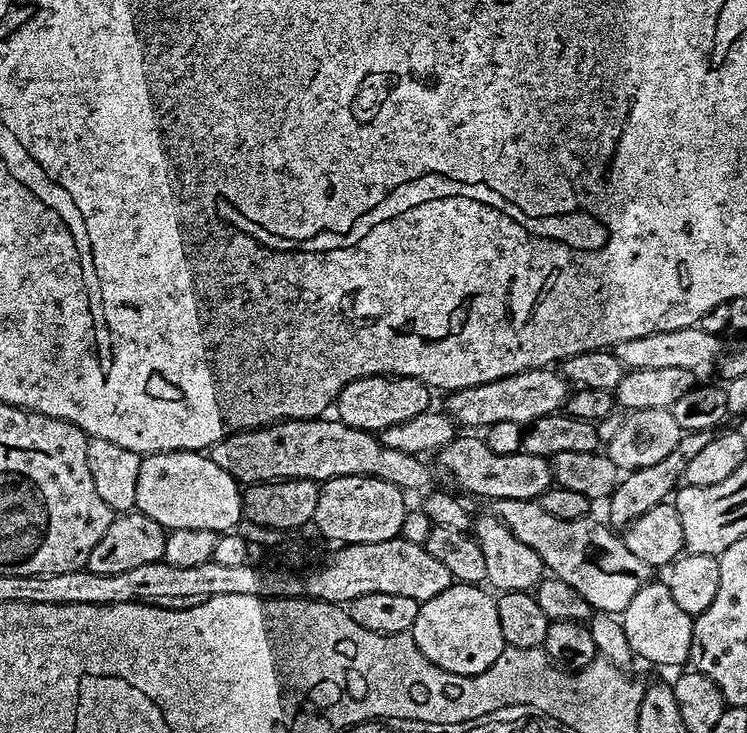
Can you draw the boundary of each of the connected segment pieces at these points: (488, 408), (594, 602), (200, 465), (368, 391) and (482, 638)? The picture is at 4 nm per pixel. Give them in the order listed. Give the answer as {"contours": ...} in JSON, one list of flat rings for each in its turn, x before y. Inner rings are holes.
{"contours":[[[555,367,531,368,494,382,459,388,447,397,446,411,457,425,464,427,465,424,468,430,480,430,494,422,518,422,527,426,538,418,561,411,567,405,569,395,570,384]],[[535,499,497,500,494,512,518,542,526,542,526,546,542,558,545,569,553,577,572,586,597,613,624,613,626,606,630,606,630,598,634,598,634,594,653,579,654,569,642,562,642,558,630,554,623,539,607,523,599,524,593,518,554,518,554,514,546,514]],[[203,451,154,452,140,461,136,508,166,530,189,528,223,534,237,527,244,501,241,485,222,466,215,464,211,455]],[[367,376,350,382,335,402,335,415,346,426,378,434,386,426,404,422,429,411,433,393,413,376]],[[453,582,440,594,434,594,434,598,423,601,410,634,434,666,463,676,482,674,506,647,502,626,498,622,496,596,487,587,478,584]]]}

